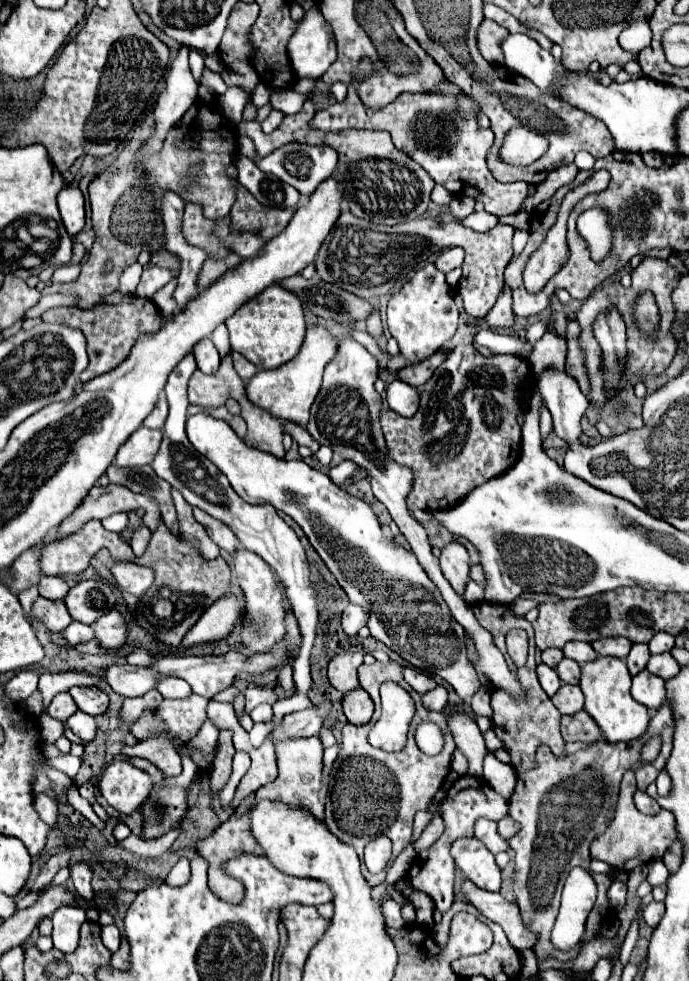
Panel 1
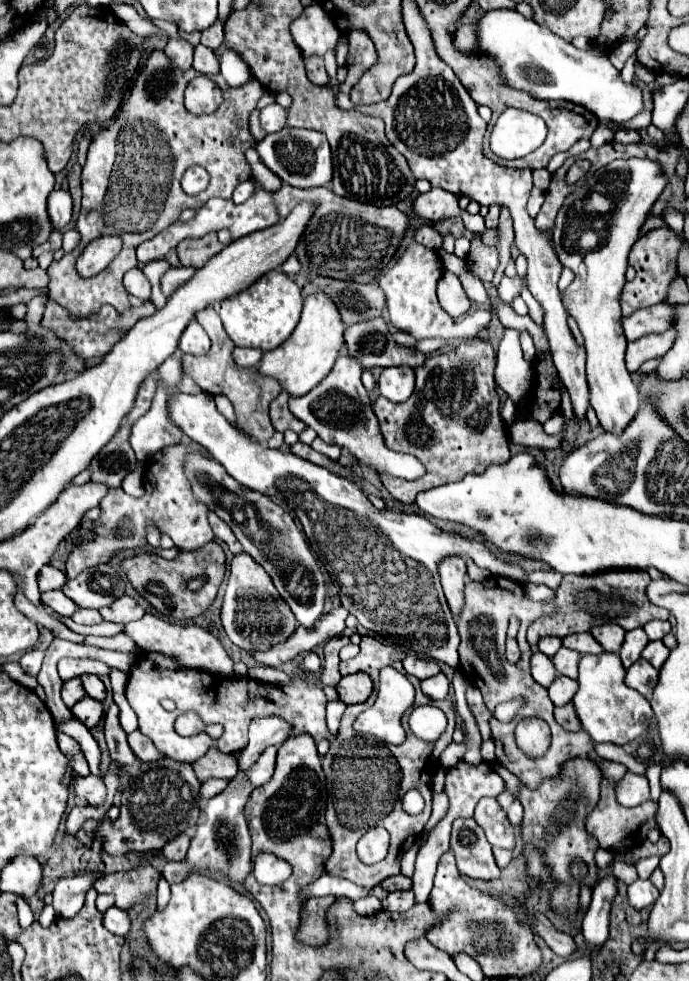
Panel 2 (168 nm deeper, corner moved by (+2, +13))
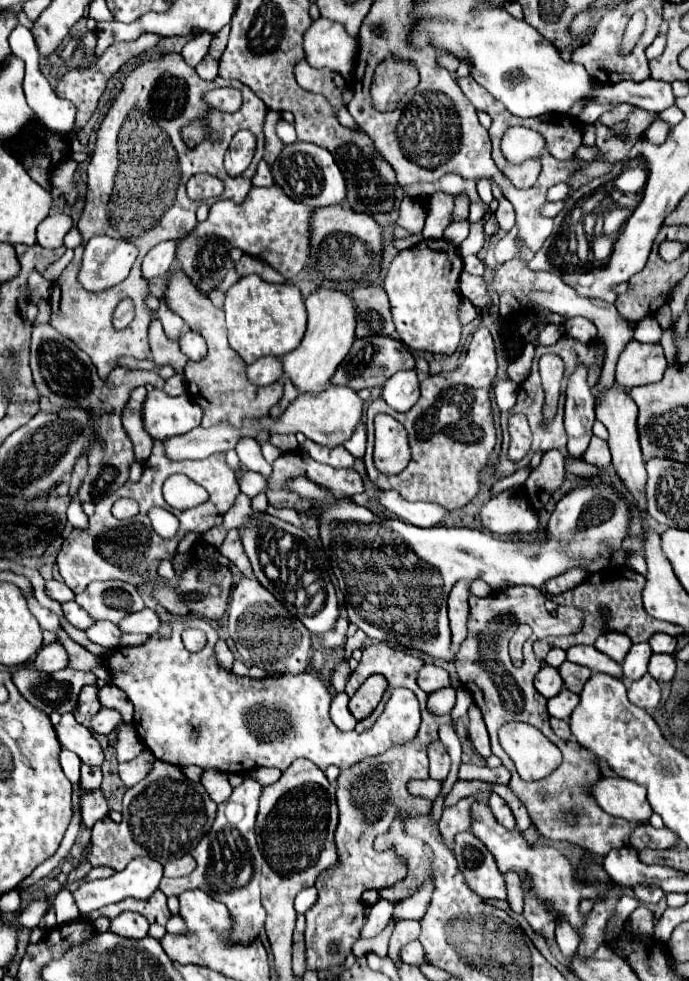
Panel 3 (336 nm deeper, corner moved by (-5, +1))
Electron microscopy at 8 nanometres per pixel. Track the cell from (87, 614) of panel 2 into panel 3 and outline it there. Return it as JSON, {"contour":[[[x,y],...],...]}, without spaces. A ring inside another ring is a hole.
{"contour":[[[97,621],[93,627],[89,627],[87,631],[87,637],[97,643],[97,645],[103,645],[103,647],[117,647],[119,645],[119,639],[121,639],[121,629],[115,625],[115,623],[109,623],[109,621]]]}

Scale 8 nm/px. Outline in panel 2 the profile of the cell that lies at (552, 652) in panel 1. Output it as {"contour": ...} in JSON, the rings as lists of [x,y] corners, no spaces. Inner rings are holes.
{"contour":[[[544,637],[544,639],[538,643],[538,649],[540,649],[544,655],[548,655],[548,657],[554,657],[554,653],[556,653],[560,647],[562,647],[562,643],[560,643],[558,637]]]}

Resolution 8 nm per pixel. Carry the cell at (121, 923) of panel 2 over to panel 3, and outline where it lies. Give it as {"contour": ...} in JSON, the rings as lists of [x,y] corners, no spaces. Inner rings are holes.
{"contour":[[[121,913],[111,921],[111,931],[121,937],[143,939],[147,935],[147,929],[149,929],[149,923],[139,913]]]}

